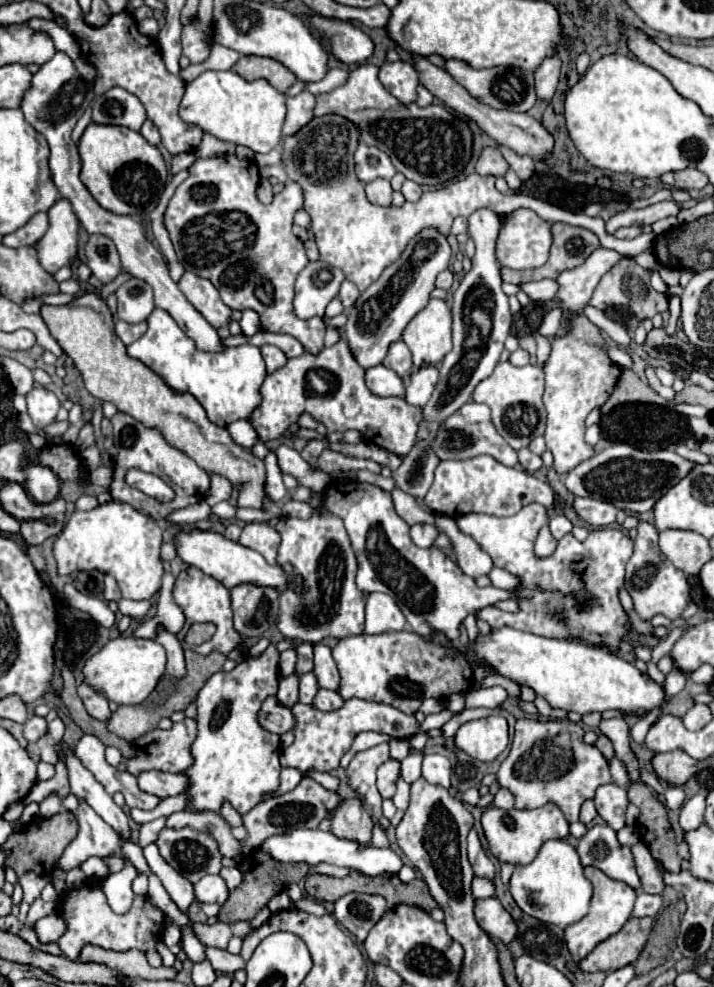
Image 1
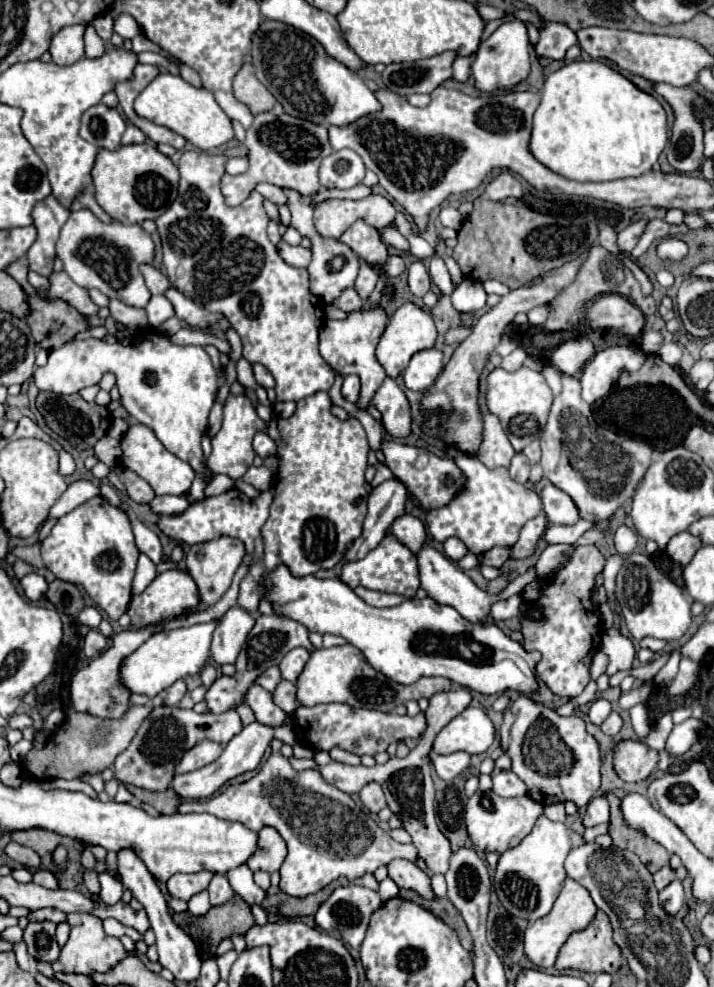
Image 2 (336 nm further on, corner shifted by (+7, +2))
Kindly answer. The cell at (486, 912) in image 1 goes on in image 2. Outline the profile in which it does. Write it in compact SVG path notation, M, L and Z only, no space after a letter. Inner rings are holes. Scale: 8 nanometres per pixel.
M406 859L390 861L388 863L388 877L394 879L398 887L412 889L424 899L436 899L432 885L430 885L430 877L412 861L406 861Z

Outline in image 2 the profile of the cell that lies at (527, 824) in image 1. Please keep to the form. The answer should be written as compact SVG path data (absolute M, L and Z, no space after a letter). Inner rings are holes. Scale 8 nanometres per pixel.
M476 791L466 805L466 827L472 843L482 851L496 851L504 853L516 845L534 829L538 817L544 813L544 807L536 801L532 801L528 795L516 797L516 799L504 799L498 797L492 791Z

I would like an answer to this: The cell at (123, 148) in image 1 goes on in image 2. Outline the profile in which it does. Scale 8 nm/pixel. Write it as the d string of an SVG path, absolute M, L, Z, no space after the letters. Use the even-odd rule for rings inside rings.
M134 143L122 145L114 151L100 149L92 167L92 183L96 201L110 217L124 225L136 225L144 219L160 217L160 213L172 205L178 189L178 169L166 155L156 149L156 145Z

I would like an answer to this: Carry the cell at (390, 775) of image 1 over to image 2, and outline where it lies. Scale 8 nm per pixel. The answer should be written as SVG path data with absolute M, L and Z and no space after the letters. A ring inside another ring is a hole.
M368 783L362 791L360 791L360 799L364 803L364 807L372 813L378 813L382 807L386 807L386 799L384 799L384 791L378 783Z

